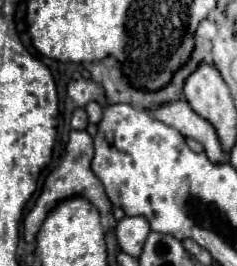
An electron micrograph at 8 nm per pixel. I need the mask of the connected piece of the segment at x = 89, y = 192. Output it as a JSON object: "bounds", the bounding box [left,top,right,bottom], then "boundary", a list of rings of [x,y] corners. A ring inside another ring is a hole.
{"bounds":[23,131,111,239],"boundary":[[[71,131],[71,137],[69,137],[69,143],[67,143],[65,152],[62,156],[59,167],[49,173],[49,177],[45,179],[45,185],[43,185],[43,191],[35,203],[35,207],[29,211],[29,215],[25,217],[23,221],[23,237],[27,239],[35,239],[37,237],[37,231],[43,223],[43,219],[47,217],[47,213],[63,199],[69,199],[73,195],[79,195],[79,197],[85,197],[88,201],[91,201],[99,213],[111,213],[111,207],[105,209],[105,205],[111,205],[109,201],[105,201],[105,193],[103,193],[103,185],[101,181],[95,177],[95,173],[91,173],[91,157],[93,157],[93,139],[87,131]],[[25,227],[29,229],[29,235],[25,235]]]}

